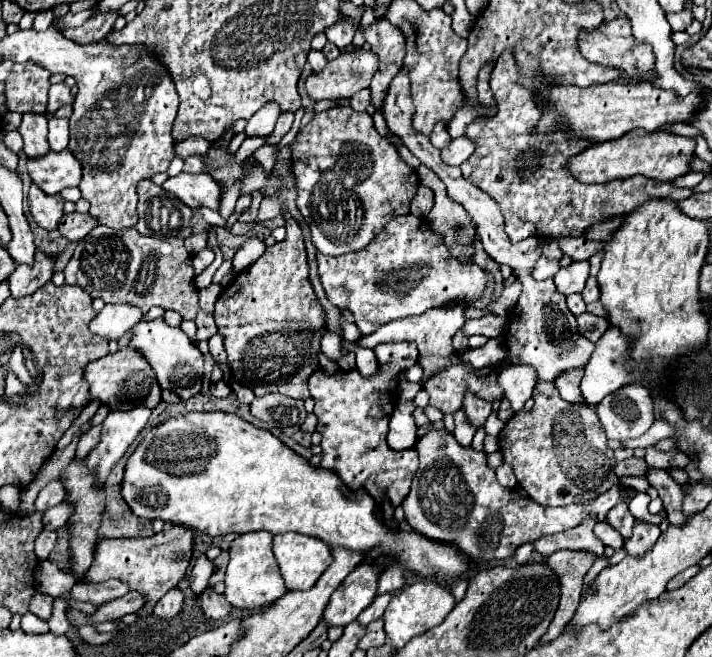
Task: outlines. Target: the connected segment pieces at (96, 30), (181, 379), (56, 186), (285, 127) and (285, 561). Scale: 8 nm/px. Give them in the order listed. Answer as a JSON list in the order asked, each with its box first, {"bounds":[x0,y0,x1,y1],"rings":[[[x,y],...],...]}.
[{"bounds":[63,10,119,44],"rings":[[[111,10],[111,14],[95,14],[91,20],[87,20],[83,26],[79,28],[67,28],[63,30],[63,36],[69,40],[75,40],[79,44],[87,44],[87,42],[97,42],[107,38],[107,34],[113,28],[113,22],[119,18],[119,12]]]},{"bounds":[129,318,203,400],"rings":[[[155,318],[151,322],[137,322],[131,328],[131,340],[129,346],[133,350],[139,350],[139,354],[143,354],[143,358],[147,358],[147,362],[151,364],[151,368],[157,374],[157,380],[161,384],[161,388],[167,388],[171,392],[175,392],[181,400],[187,400],[191,396],[195,396],[201,390],[201,378],[203,378],[203,354],[201,350],[191,342],[191,338],[185,336],[185,332],[181,328],[173,328],[167,322],[163,322],[163,318]]]},{"bounds":[27,150,81,194],"rings":[[[69,150],[49,152],[45,158],[27,162],[31,180],[45,194],[57,194],[67,186],[77,186],[81,182],[81,170],[79,160]]]},{"bounds":[266,112,294,145],"rings":[[[285,112],[282,113],[277,121],[274,131],[270,135],[270,139],[266,144],[274,145],[278,144],[283,136],[292,128],[294,122],[294,113]]]},{"bounds":[273,532,331,590],"rings":[[[287,532],[273,538],[277,558],[287,590],[307,590],[331,564],[331,548],[319,538]]]}]

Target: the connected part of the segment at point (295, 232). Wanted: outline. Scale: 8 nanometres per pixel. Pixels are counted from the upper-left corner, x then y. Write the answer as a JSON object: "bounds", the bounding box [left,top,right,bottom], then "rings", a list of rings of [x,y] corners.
{"bounds":[213,218,327,400],"rings":[[[293,218],[285,228],[285,240],[269,246],[255,264],[223,288],[213,316],[225,338],[227,366],[235,382],[251,388],[257,398],[279,392],[307,400],[309,374],[319,370],[321,338],[327,332],[325,310],[309,282],[303,230]]]}

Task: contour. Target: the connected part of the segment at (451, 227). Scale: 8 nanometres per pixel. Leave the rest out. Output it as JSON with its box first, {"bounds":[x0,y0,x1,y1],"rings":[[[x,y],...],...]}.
{"bounds":[417,166,477,262],"rings":[[[419,166],[417,174],[421,184],[429,186],[435,192],[435,204],[427,214],[431,230],[435,230],[443,238],[455,260],[471,262],[471,234],[477,234],[477,226],[471,218],[461,224],[461,214],[465,216],[465,212],[461,212],[461,206],[447,196],[443,182],[433,170],[429,170],[427,166]]]}

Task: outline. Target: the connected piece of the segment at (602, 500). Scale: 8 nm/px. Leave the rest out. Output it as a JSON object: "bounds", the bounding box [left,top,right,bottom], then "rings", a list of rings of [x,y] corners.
{"bounds":[401,428,621,564],"rings":[[[429,428],[425,436],[417,438],[415,450],[419,452],[421,464],[415,474],[415,482],[401,504],[407,524],[427,538],[455,544],[477,564],[507,560],[521,544],[571,530],[589,516],[605,522],[607,510],[621,500],[621,488],[617,484],[591,502],[579,506],[541,506],[531,498],[523,498],[515,488],[501,486],[495,470],[487,464],[487,454],[473,446],[461,446],[447,428]]]}

